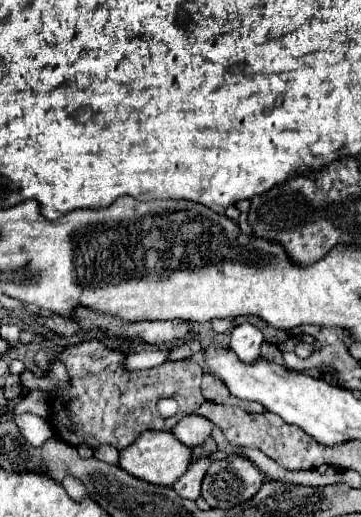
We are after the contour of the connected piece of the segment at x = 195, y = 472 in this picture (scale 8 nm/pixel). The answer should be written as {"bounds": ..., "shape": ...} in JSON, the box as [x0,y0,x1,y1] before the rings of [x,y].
{"bounds":[173,455,213,499],"shape":[[[209,455],[193,461],[191,467],[187,469],[187,473],[181,479],[177,479],[177,483],[173,485],[175,493],[183,499],[197,499],[201,495],[201,481],[203,481],[211,463],[213,463],[213,459]]]}

